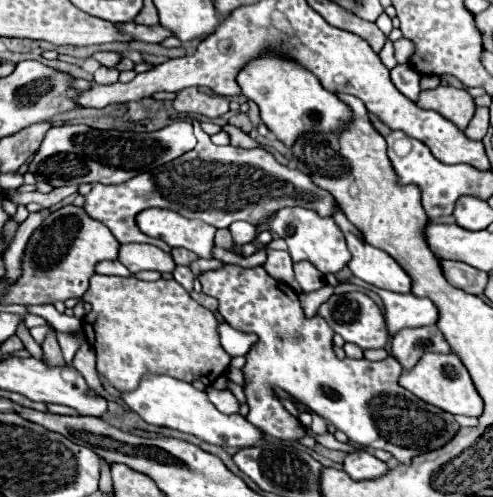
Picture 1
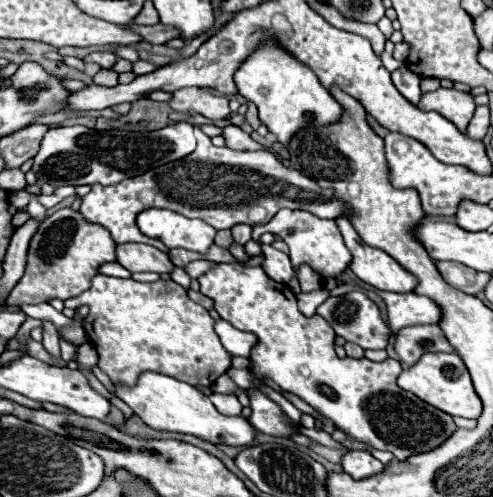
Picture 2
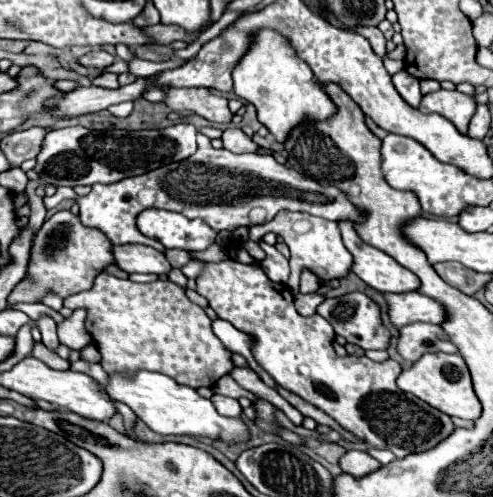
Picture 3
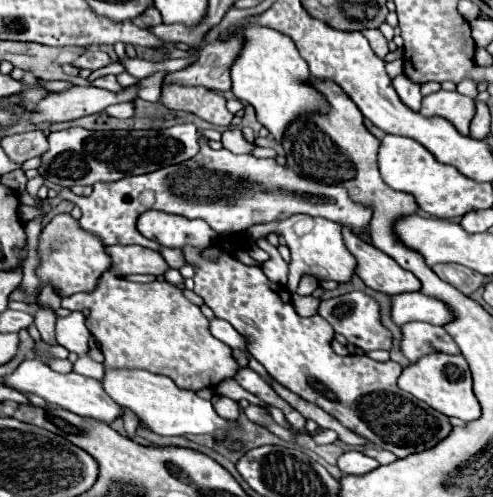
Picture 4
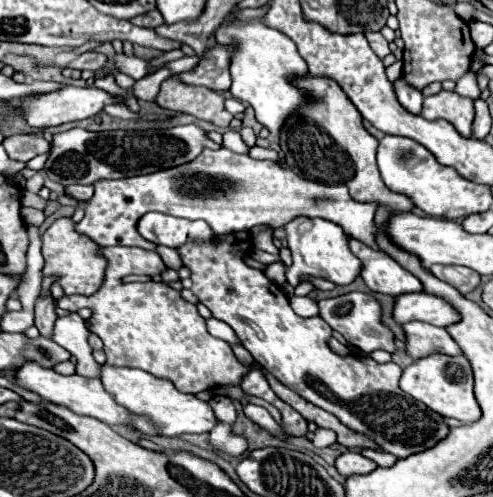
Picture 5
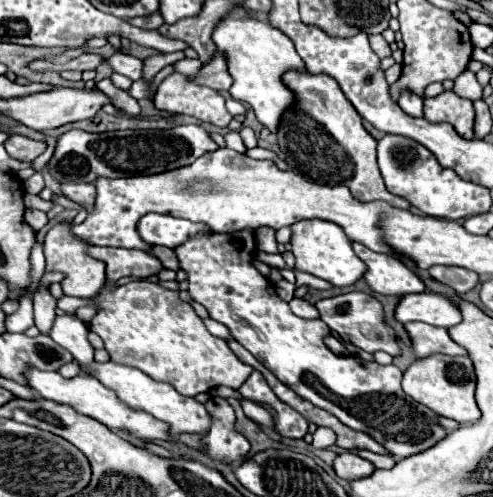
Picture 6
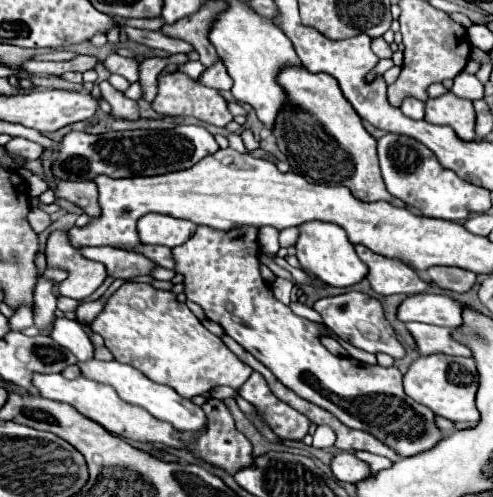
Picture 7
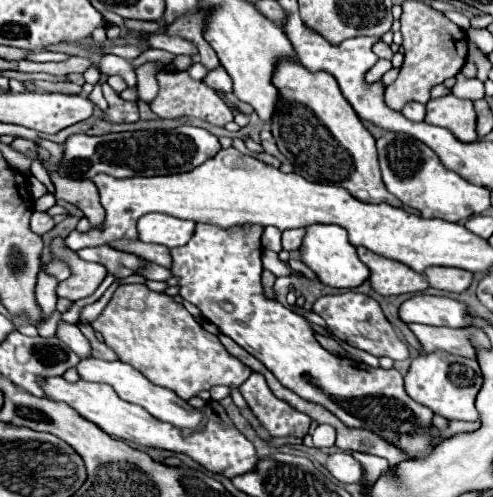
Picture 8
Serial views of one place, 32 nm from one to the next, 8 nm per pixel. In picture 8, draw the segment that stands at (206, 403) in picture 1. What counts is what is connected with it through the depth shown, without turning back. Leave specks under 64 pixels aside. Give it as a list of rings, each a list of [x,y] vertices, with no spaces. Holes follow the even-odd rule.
[[[86,358],[86,360],[80,360],[76,368],[78,368],[78,374],[84,380],[110,384],[122,400],[142,406],[154,418],[158,418],[162,422],[170,422],[170,424],[174,424],[180,430],[184,430],[184,428],[196,430],[200,426],[200,422],[202,422],[202,412],[198,408],[190,406],[186,400],[182,400],[180,396],[176,396],[176,392],[172,392],[170,388],[162,388],[162,386],[152,384],[148,378],[142,376],[142,372],[138,372],[136,368],[132,368],[132,366],[124,364],[124,362],[118,362],[118,360],[116,362],[106,362],[106,360],[98,360],[98,358]]]

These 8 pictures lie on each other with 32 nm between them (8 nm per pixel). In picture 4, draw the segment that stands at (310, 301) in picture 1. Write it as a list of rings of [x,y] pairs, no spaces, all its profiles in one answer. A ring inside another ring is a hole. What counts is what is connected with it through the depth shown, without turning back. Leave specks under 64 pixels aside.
[[[296,293],[292,294],[292,305],[297,314],[302,317],[310,317],[317,314],[318,302],[320,300],[312,295],[301,296]]]

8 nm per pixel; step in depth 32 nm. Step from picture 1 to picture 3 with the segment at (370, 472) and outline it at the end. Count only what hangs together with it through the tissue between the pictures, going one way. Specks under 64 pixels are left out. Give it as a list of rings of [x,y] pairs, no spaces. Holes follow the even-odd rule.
[[[350,450],[340,458],[340,468],[342,468],[342,472],[346,472],[354,478],[362,478],[362,476],[368,476],[368,474],[380,470],[382,464],[378,460],[374,460],[368,452]]]

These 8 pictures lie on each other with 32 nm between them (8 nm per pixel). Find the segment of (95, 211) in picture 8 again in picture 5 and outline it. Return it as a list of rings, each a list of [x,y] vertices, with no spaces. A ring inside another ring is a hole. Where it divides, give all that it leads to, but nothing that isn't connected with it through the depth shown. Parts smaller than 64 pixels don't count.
[[[66,186],[66,192],[78,200],[88,200],[94,194],[92,186]]]

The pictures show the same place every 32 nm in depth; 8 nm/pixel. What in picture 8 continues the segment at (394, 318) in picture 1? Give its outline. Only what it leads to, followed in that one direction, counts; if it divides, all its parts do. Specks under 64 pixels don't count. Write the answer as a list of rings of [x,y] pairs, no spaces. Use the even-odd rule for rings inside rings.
[[[414,294],[400,306],[400,320],[408,322],[420,322],[430,326],[450,326],[450,328],[464,328],[466,320],[464,314],[468,314],[470,308],[458,300],[452,300],[448,296],[430,296],[430,294]]]

